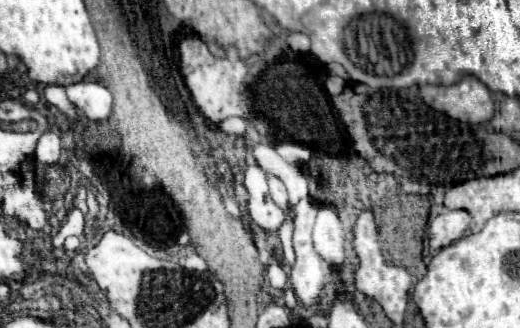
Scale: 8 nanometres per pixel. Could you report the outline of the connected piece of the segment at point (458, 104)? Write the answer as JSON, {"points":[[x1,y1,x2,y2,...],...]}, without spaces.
{"points":[[465,76,461,82,451,86,421,86,421,98,433,110,469,124,489,122,495,112,489,88,479,78,471,76]]}

